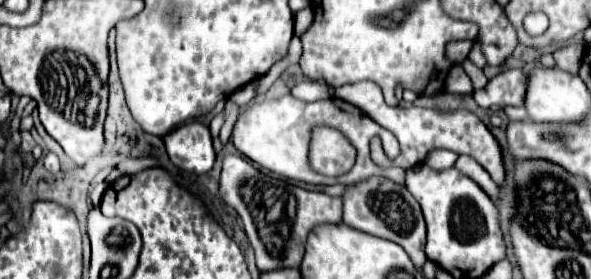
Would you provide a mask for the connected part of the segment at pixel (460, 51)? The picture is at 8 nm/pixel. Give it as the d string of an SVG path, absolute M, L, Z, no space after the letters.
M453 41L453 43L449 43L451 45L451 53L449 53L449 57L451 57L451 61L455 61L455 63L463 63L463 59L467 57L467 53L469 53L469 49L471 49L471 41Z

